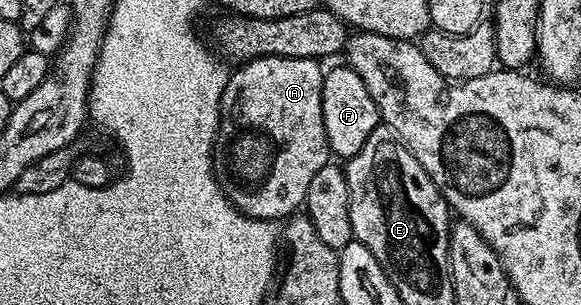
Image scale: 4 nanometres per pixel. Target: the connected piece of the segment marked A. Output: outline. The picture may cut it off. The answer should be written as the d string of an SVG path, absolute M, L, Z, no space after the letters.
M269 56L268 58L252 58L250 62L244 62L238 68L230 71L223 99L219 101L219 131L215 133L215 148L213 157L215 160L215 179L219 187L225 192L225 196L237 209L250 218L266 218L268 220L283 220L294 215L306 203L309 183L321 167L328 165L329 151L327 137L325 136L325 120L321 116L321 88L323 87L324 67L313 58L282 58L281 56Z

